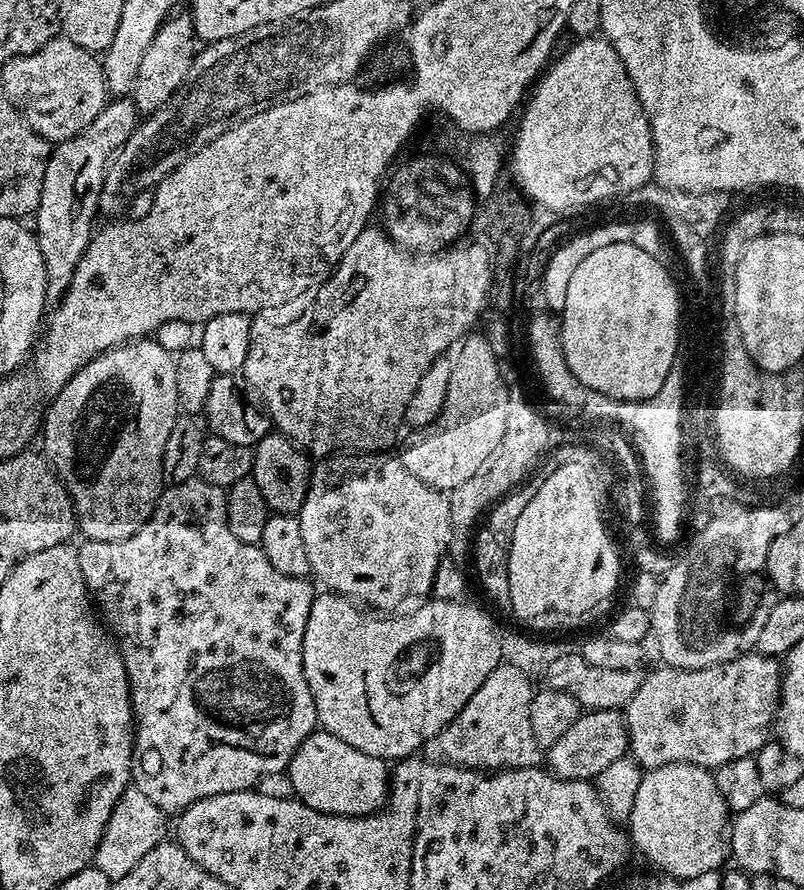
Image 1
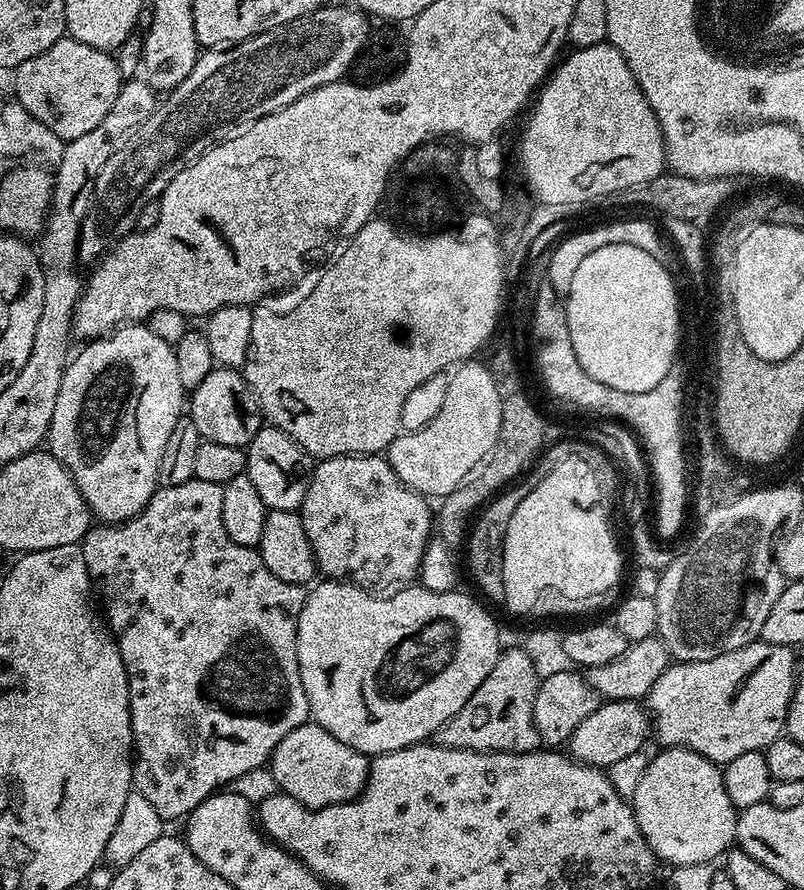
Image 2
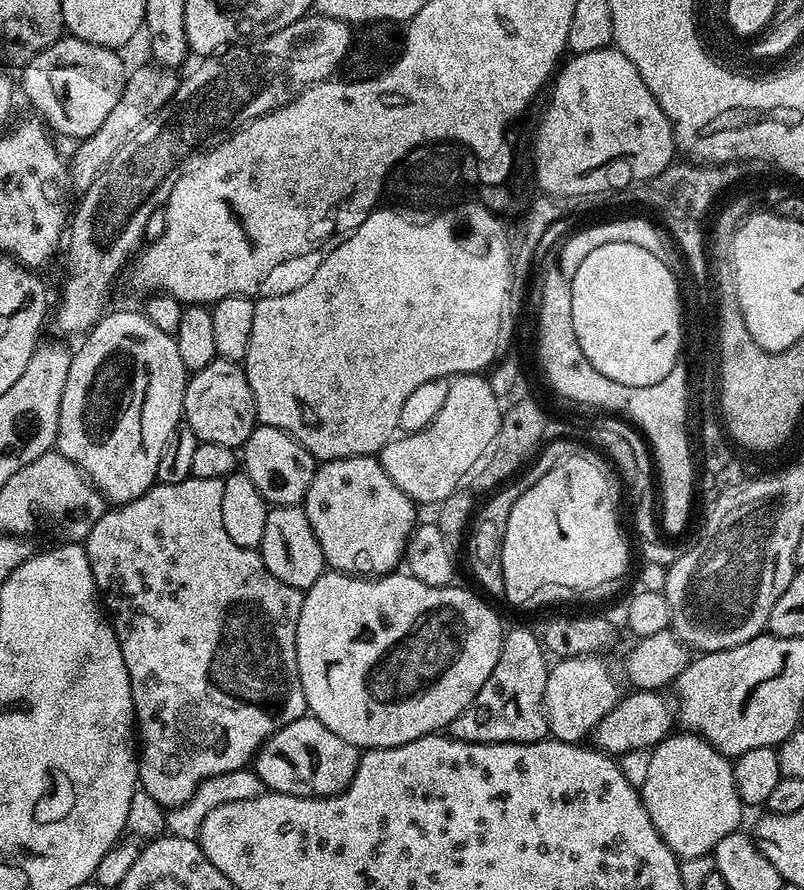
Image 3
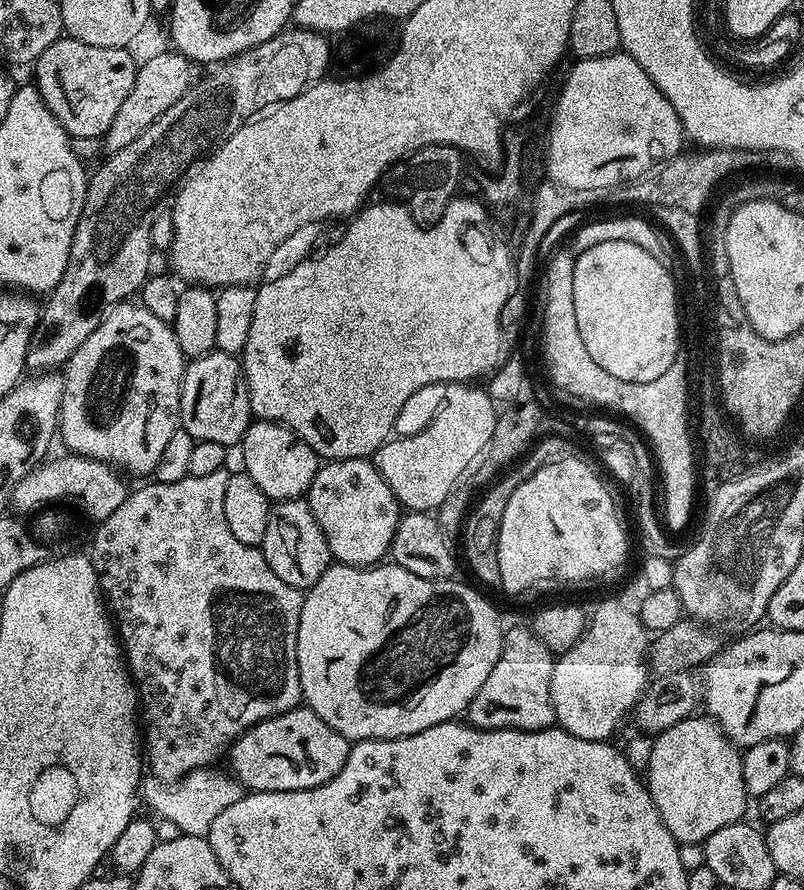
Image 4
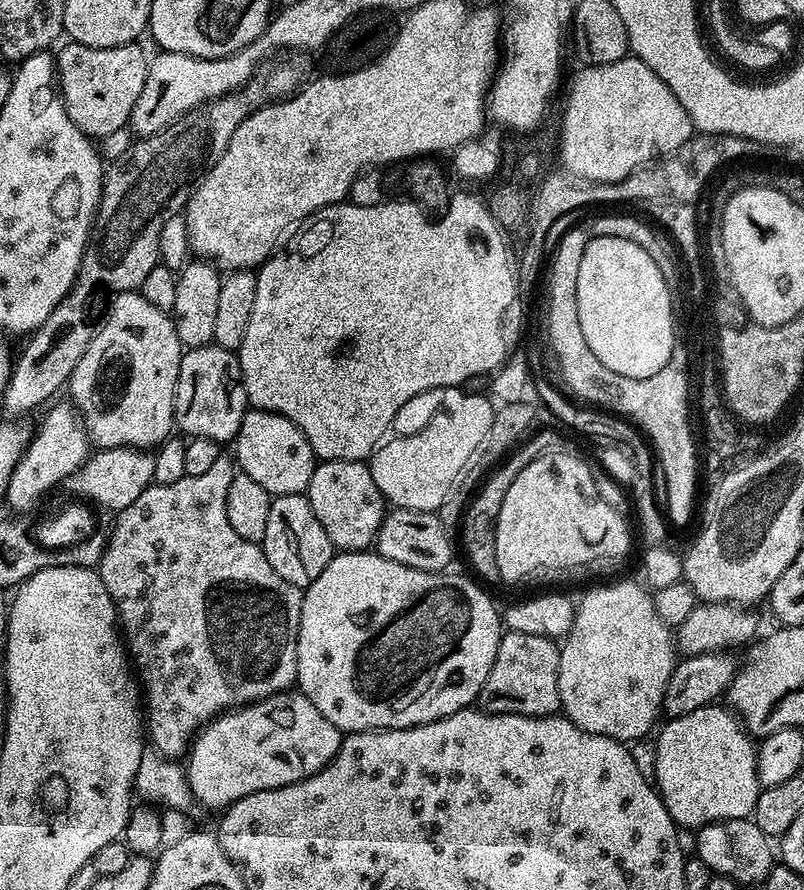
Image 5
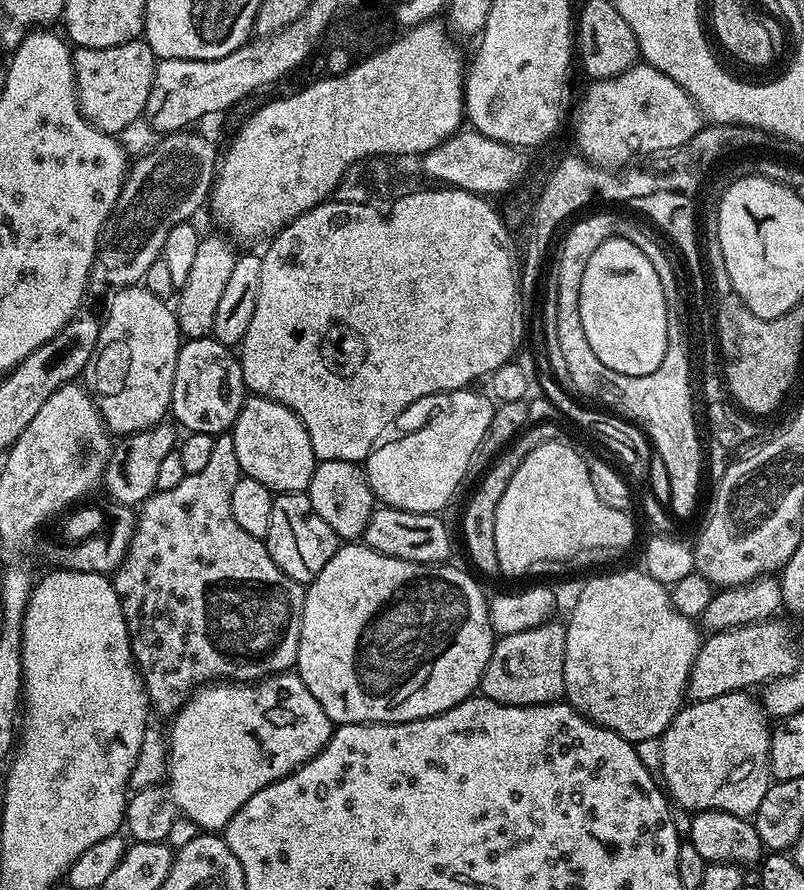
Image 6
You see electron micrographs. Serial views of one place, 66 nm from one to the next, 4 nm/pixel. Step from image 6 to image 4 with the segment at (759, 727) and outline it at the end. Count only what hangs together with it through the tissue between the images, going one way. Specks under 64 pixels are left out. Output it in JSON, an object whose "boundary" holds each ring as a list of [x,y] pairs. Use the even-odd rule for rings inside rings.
{"boundary":[[[693,714],[670,726],[670,730],[655,733],[646,765],[646,783],[666,830],[677,844],[703,845],[714,830],[745,819],[750,797],[744,785],[741,755],[741,749],[725,736],[715,719],[704,714]]]}

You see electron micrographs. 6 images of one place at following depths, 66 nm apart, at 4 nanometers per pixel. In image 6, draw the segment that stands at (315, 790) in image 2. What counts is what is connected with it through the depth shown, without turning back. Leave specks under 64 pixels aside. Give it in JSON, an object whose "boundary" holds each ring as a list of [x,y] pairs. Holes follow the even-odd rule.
{"boundary":[[[292,670],[274,676],[265,676],[263,680],[255,682],[213,682],[205,684],[197,688],[184,701],[180,711],[171,717],[170,723],[172,723],[172,729],[167,729],[166,732],[168,796],[172,799],[173,806],[182,815],[189,816],[200,827],[197,828],[200,830],[223,829],[224,825],[230,822],[230,818],[234,818],[236,811],[246,802],[250,802],[250,798],[254,798],[254,794],[258,794],[258,790],[270,786],[275,780],[281,780],[282,777],[288,776],[291,772],[296,772],[303,764],[313,760],[328,745],[328,739],[332,737],[334,731],[333,722],[326,714],[326,710],[322,710],[322,706],[318,706],[318,698],[314,698],[314,694],[310,694],[310,690],[306,690],[302,678]]]}

